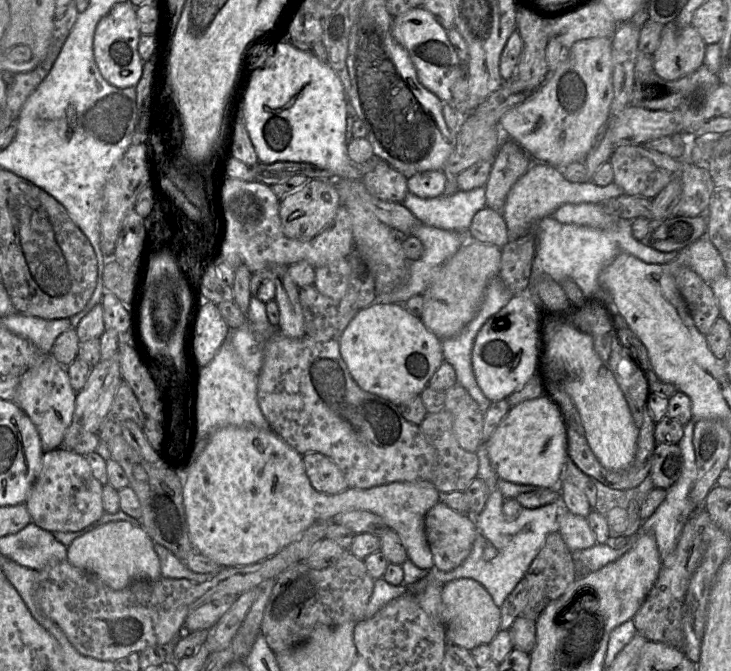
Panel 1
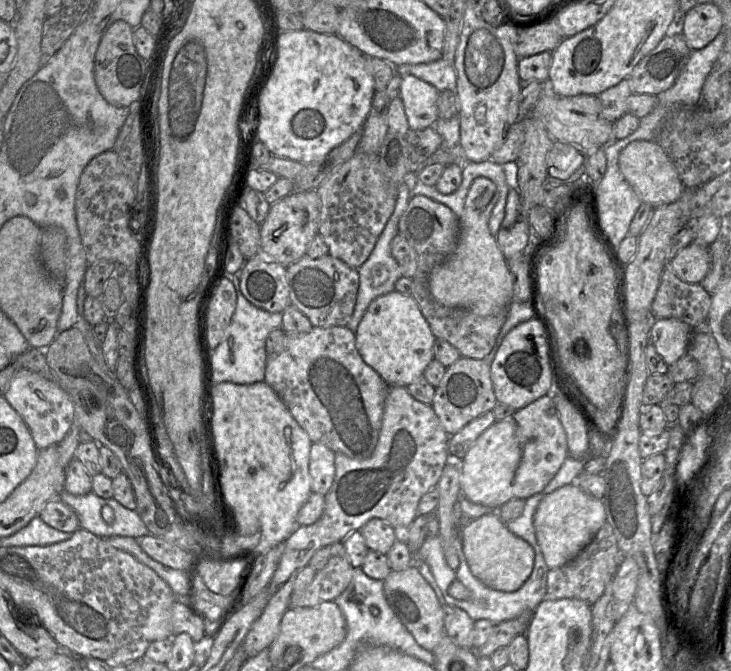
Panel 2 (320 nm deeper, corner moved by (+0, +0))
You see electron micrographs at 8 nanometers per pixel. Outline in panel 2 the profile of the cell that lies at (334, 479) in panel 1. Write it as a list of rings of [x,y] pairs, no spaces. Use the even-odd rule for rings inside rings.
[[[312,443],[309,456],[312,492],[326,495],[335,477],[335,452],[320,443]]]

